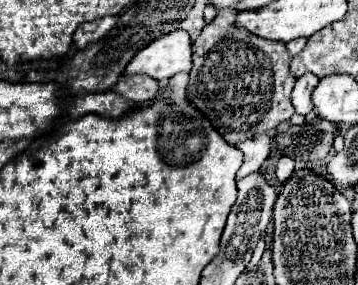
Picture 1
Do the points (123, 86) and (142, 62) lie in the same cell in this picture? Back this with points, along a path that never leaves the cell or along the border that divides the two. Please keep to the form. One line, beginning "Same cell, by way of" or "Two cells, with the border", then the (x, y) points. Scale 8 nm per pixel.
Two cells, with the border (124, 74), (148, 75), (149, 77), (152, 77), (153, 79), (159, 81), (159, 83), (162, 86)

